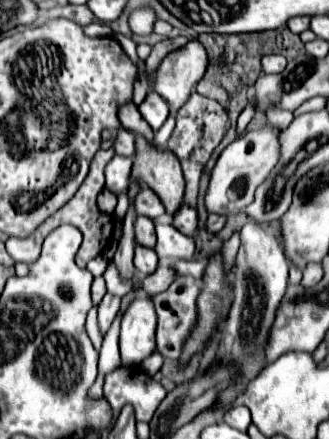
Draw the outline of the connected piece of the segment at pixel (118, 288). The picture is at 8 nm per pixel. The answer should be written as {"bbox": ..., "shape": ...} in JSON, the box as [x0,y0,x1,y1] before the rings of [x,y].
{"bbox":[104,262,142,296],"shape":[[[110,262],[106,272],[104,272],[104,280],[106,280],[106,288],[110,294],[116,294],[116,296],[126,296],[130,294],[134,288],[136,292],[140,292],[142,288],[140,286],[134,286],[132,280],[122,280],[122,276],[118,274],[118,270],[114,270],[114,264]]]}

